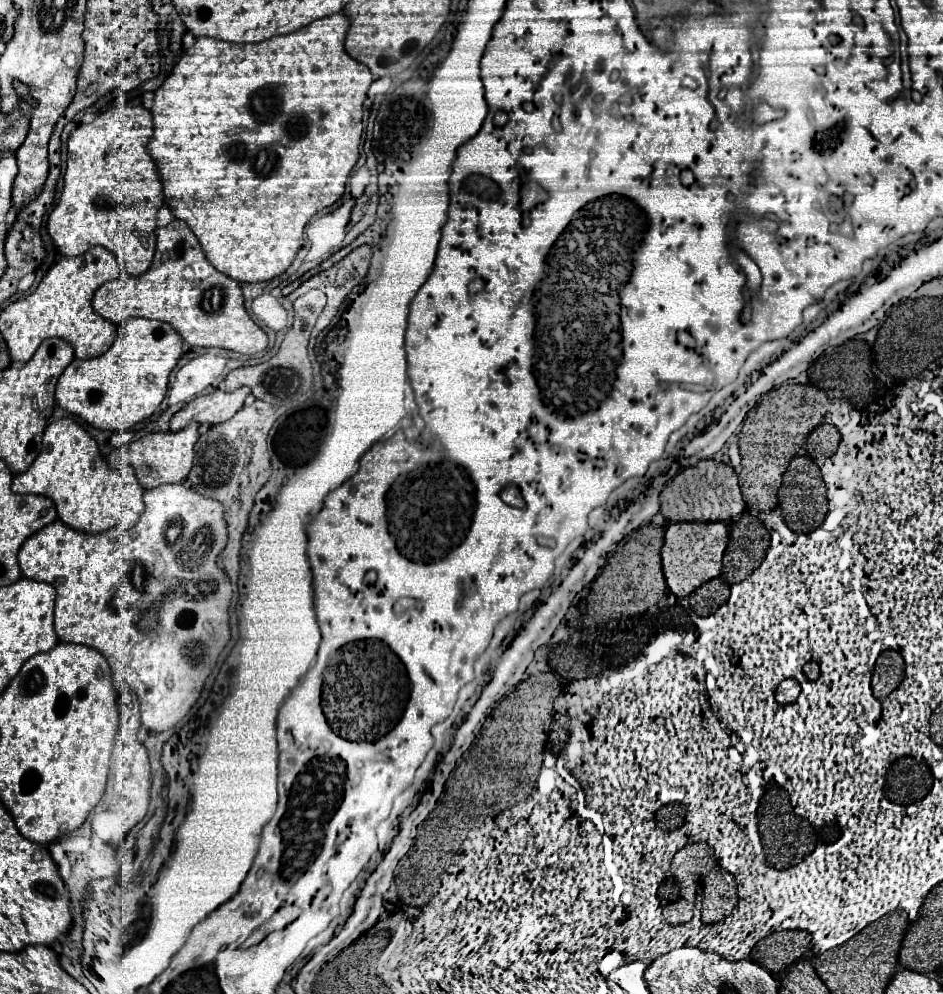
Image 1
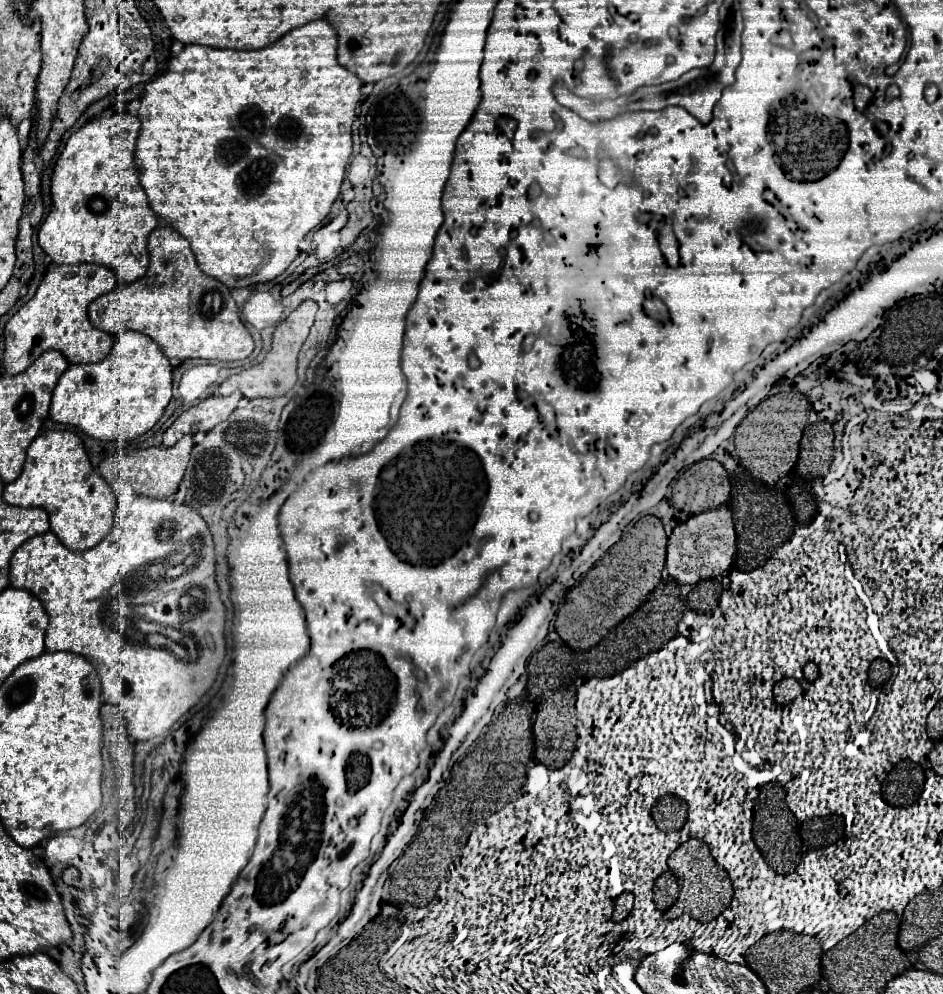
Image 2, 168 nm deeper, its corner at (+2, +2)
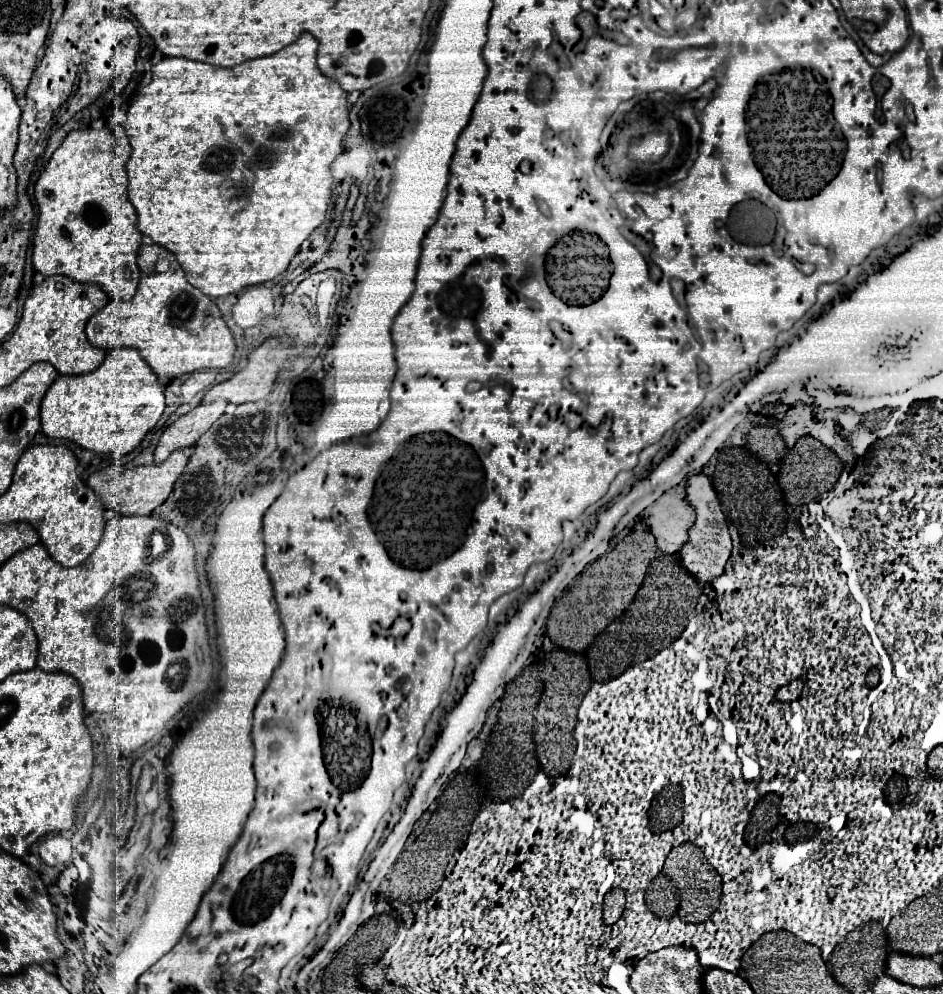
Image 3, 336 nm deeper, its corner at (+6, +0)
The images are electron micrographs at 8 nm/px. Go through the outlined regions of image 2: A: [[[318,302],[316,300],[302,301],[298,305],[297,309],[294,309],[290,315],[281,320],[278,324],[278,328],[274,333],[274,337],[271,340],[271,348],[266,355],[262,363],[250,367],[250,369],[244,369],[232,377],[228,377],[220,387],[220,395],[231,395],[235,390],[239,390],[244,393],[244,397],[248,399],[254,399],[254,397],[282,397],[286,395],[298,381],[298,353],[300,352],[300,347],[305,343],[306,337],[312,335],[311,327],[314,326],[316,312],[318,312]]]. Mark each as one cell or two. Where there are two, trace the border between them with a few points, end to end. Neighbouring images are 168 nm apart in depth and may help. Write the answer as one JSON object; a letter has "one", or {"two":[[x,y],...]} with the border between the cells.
{"A":"one"}

